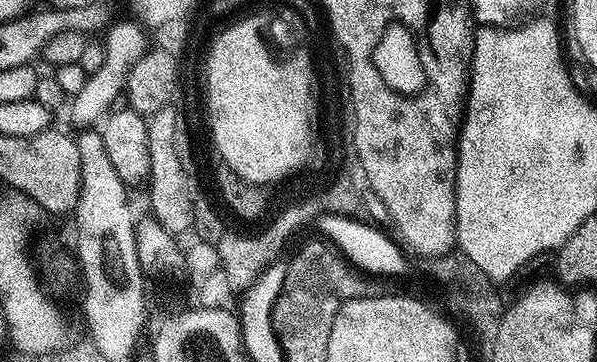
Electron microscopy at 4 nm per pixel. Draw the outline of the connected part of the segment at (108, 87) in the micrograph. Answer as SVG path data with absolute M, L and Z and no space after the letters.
M121 19L110 22L107 30L103 35L103 65L99 65L98 71L94 75L88 76L83 85L83 89L79 89L77 95L72 96L71 107L73 103L73 119L77 125L97 125L104 120L110 111L114 110L117 98L122 98L123 92L126 90L129 82L129 74L134 65L145 56L146 51L150 50L151 43L145 36L146 28L140 22L129 19Z

